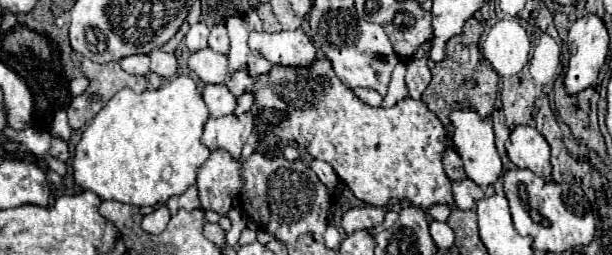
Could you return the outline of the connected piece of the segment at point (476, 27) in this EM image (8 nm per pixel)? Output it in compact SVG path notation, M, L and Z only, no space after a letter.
M471 17L465 23L463 33L455 35L447 41L445 59L439 65L435 65L431 83L427 85L427 89L421 95L421 99L429 107L429 111L433 111L441 119L441 123L445 125L445 131L447 131L449 139L453 137L453 125L449 121L451 111L455 111L455 109L473 109L473 111L477 111L477 115L481 119L487 119L493 113L493 107L495 107L499 77L493 71L493 67L489 67L489 63L483 59L481 51L479 51L481 33L483 33L483 25L475 17Z

